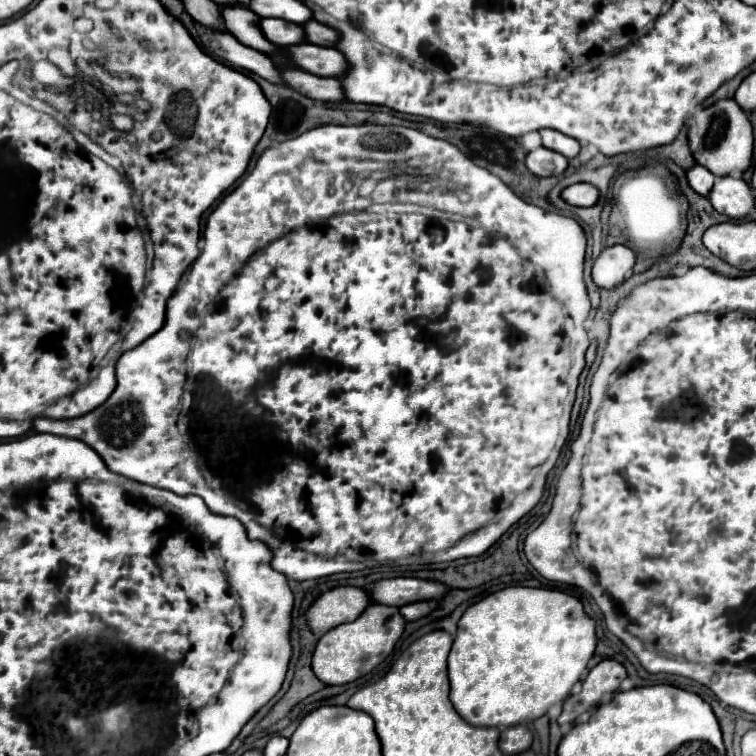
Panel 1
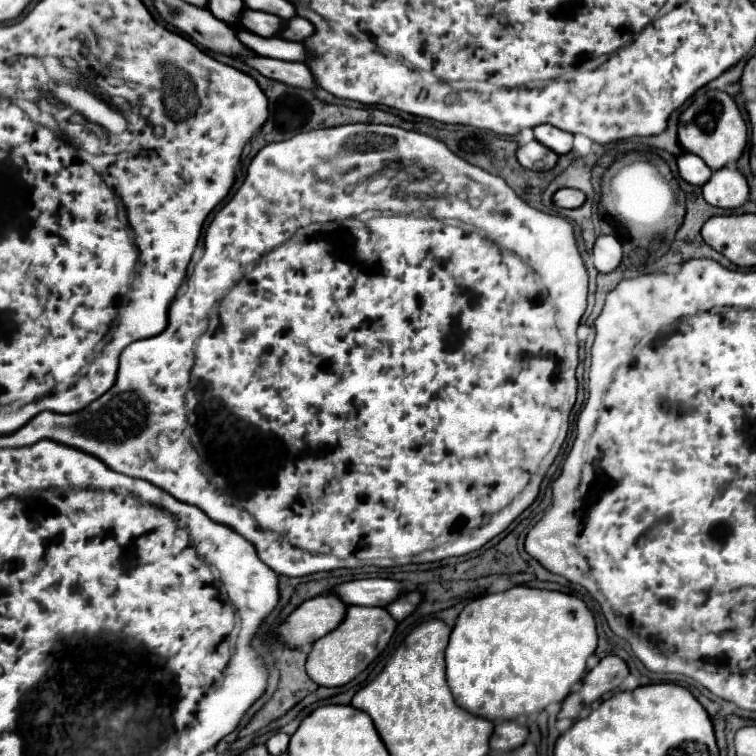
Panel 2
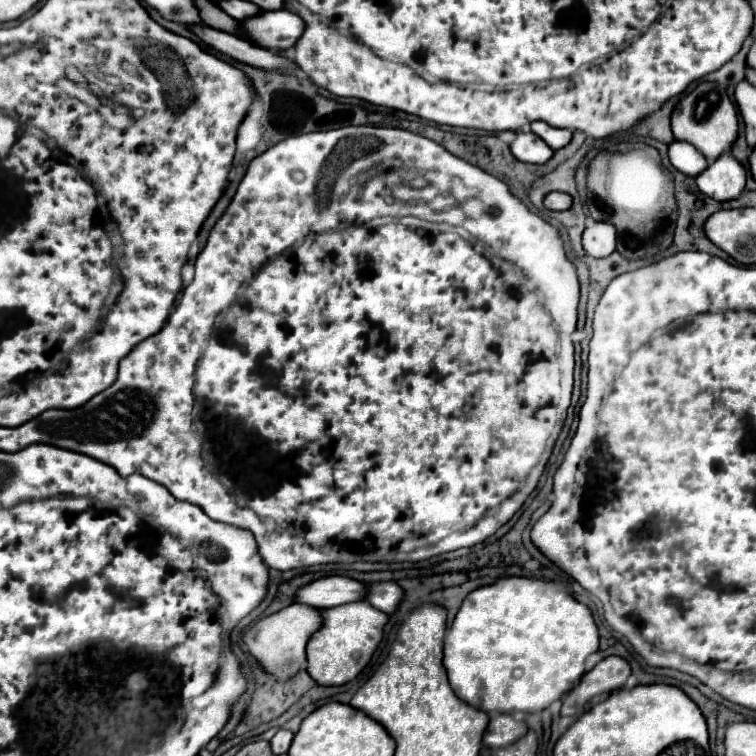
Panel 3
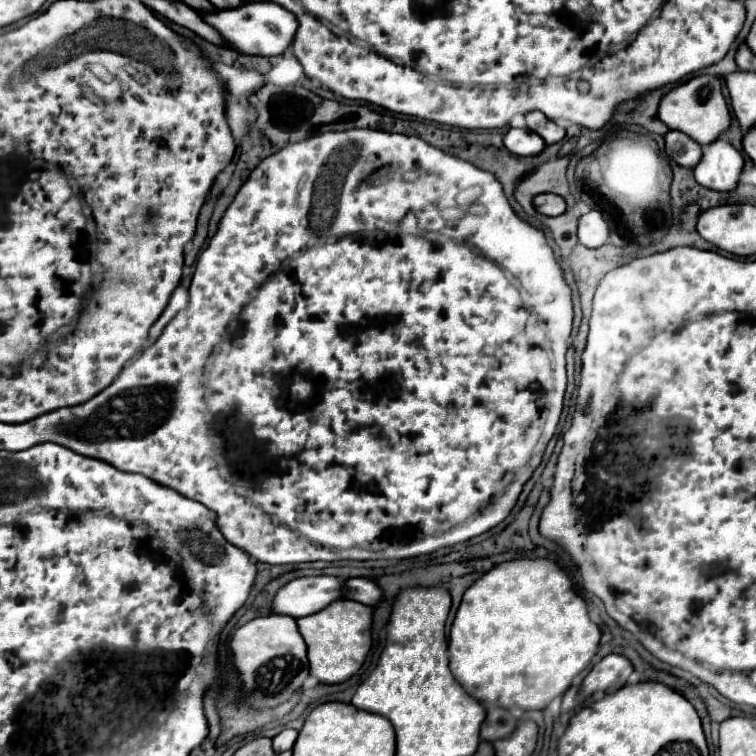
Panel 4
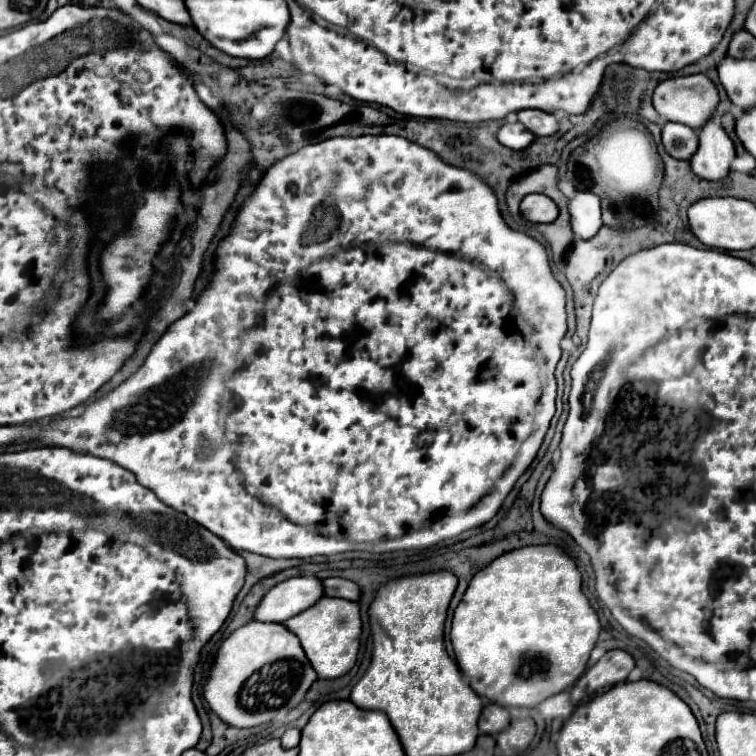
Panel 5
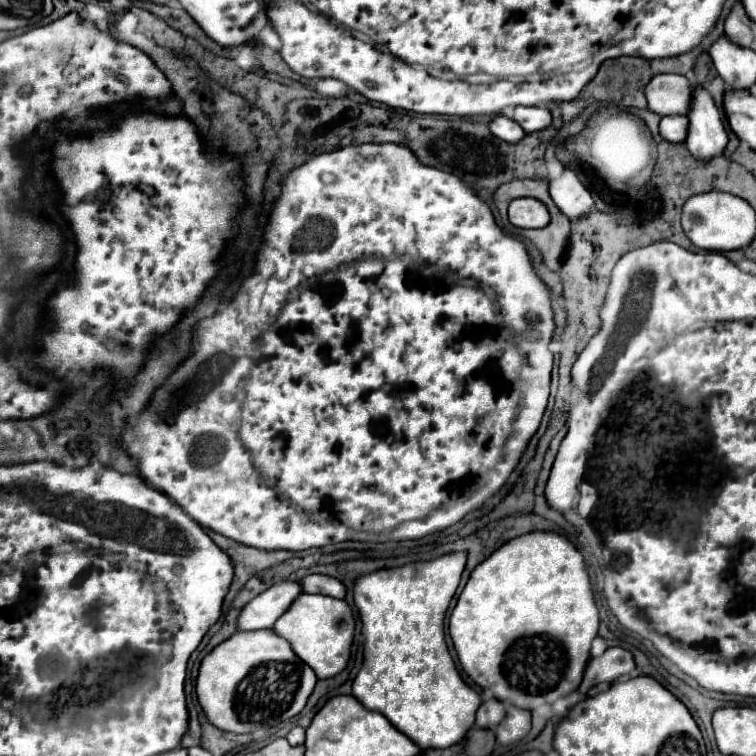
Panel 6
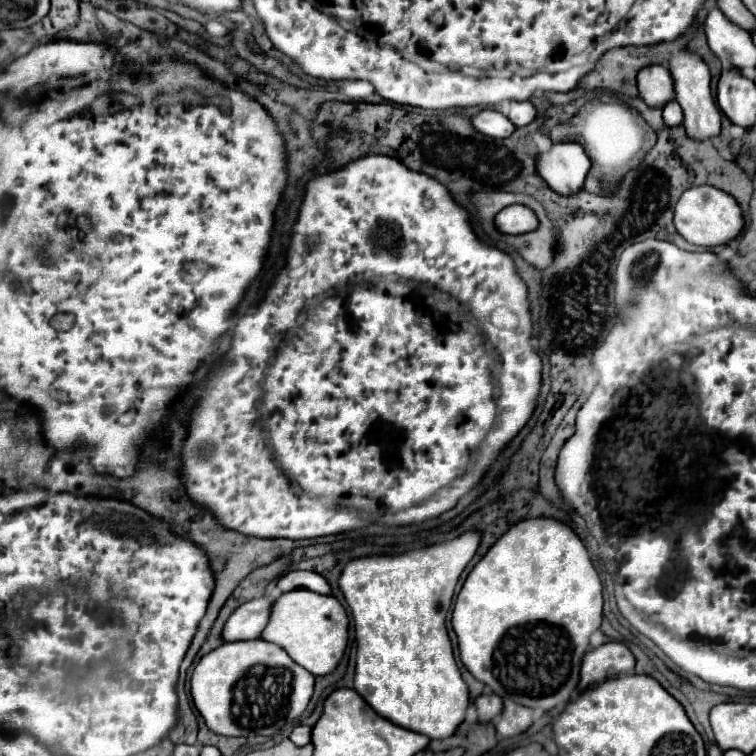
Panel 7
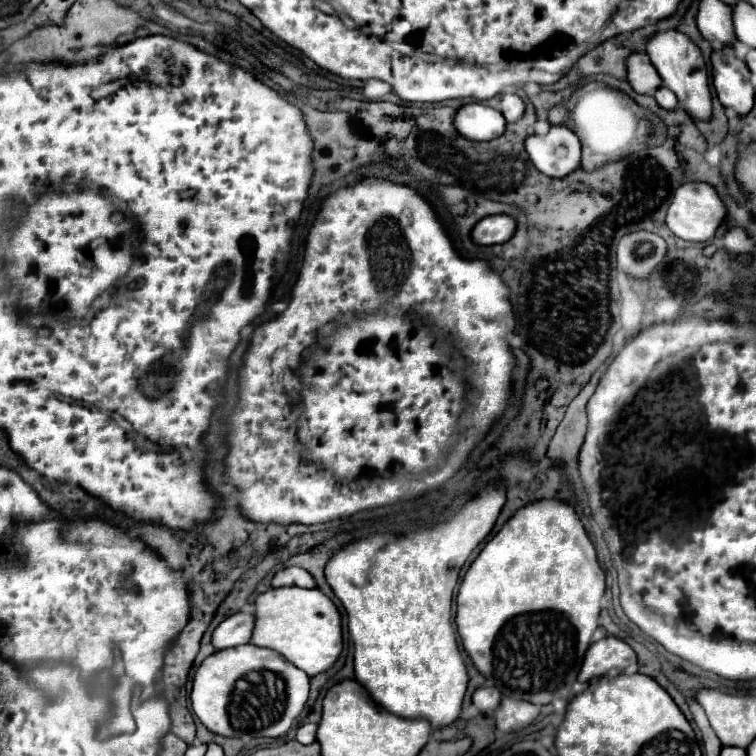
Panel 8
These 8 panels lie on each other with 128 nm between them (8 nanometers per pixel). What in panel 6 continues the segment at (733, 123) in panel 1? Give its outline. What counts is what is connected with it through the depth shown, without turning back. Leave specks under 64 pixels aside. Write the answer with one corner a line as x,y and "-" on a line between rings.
656,74
646,84
644,94
648,108
660,116
686,114
692,96
692,84
680,74

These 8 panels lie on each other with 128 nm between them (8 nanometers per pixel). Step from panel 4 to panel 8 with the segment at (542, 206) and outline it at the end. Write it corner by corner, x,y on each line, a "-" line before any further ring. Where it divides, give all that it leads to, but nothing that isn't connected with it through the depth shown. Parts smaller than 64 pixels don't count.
500,214
488,216
472,228
472,242
478,246
504,244
512,238
514,230
516,230
516,222
510,216
500,216

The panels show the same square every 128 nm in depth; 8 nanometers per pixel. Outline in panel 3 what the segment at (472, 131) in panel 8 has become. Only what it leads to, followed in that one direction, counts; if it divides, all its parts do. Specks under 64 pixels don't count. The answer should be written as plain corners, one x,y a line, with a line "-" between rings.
516,132
516,140
510,144
510,150
518,160
530,164
544,164
554,154
554,150
532,132

